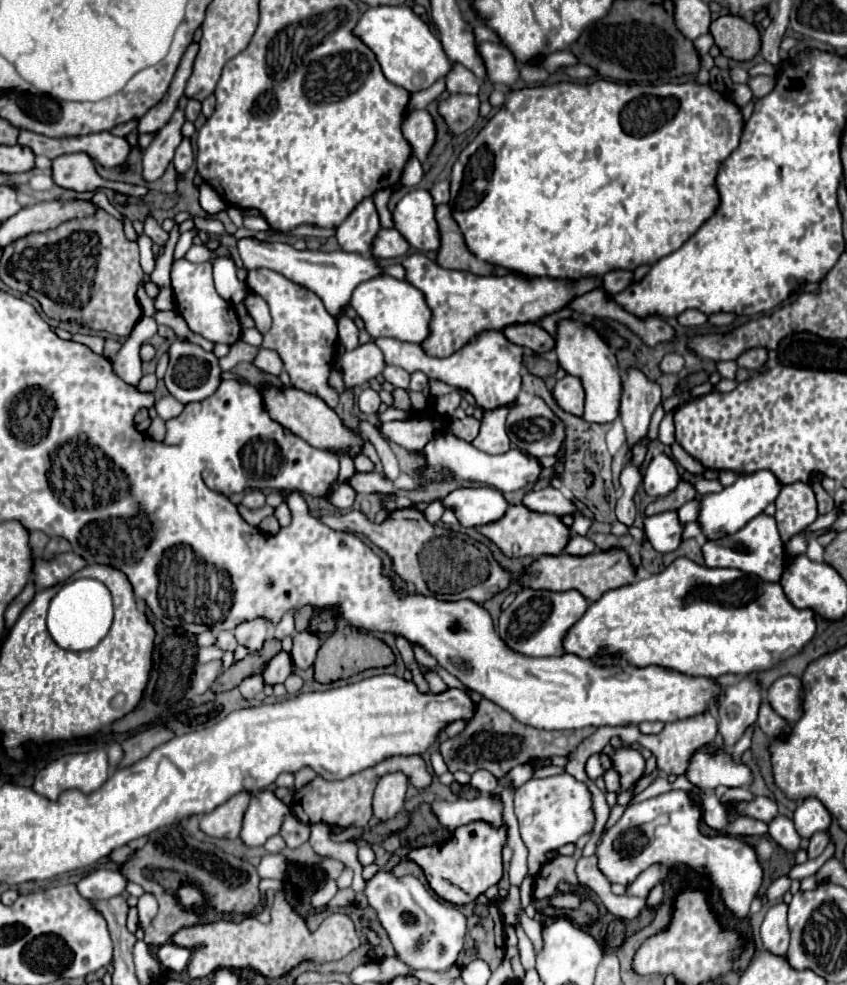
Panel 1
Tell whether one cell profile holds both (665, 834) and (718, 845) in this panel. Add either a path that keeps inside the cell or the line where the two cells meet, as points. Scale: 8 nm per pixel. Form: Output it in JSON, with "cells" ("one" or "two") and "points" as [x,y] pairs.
{"cells":"one","points":[[691,842]]}

